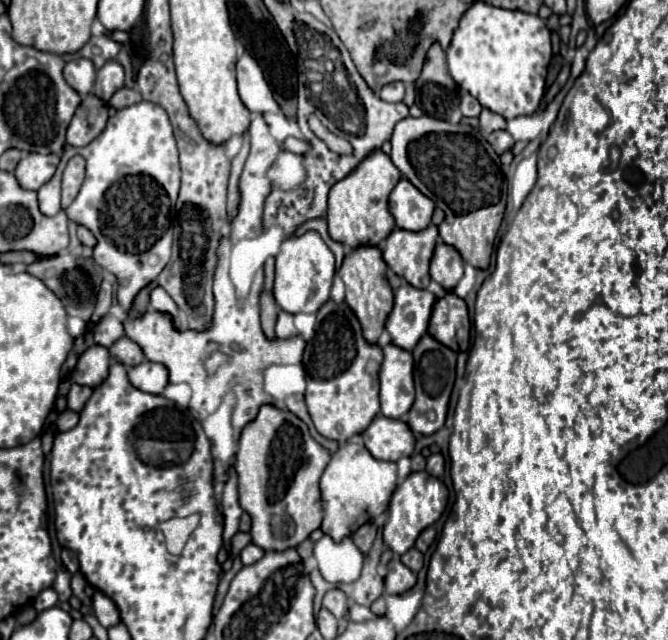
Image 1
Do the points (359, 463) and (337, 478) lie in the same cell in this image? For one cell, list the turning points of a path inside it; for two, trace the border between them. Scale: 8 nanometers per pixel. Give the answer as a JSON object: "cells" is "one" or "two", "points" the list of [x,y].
{"cells":"one","points":[[348,471]]}

